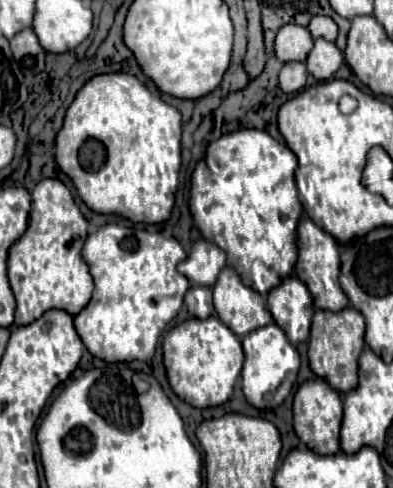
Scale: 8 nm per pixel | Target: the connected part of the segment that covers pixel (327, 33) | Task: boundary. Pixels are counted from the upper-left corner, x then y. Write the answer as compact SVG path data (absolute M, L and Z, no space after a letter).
M316 16L308 24L308 32L312 34L312 38L324 38L324 40L334 42L336 34L338 34L338 26L328 16Z

